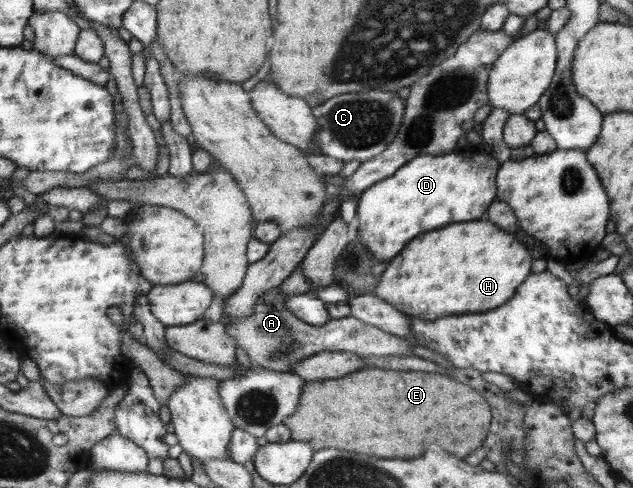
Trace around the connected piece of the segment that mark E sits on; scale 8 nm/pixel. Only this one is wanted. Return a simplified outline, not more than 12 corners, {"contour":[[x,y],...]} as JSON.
{"contour":[[445,375],[307,382],[290,439],[381,459],[463,459],[491,413]]}

